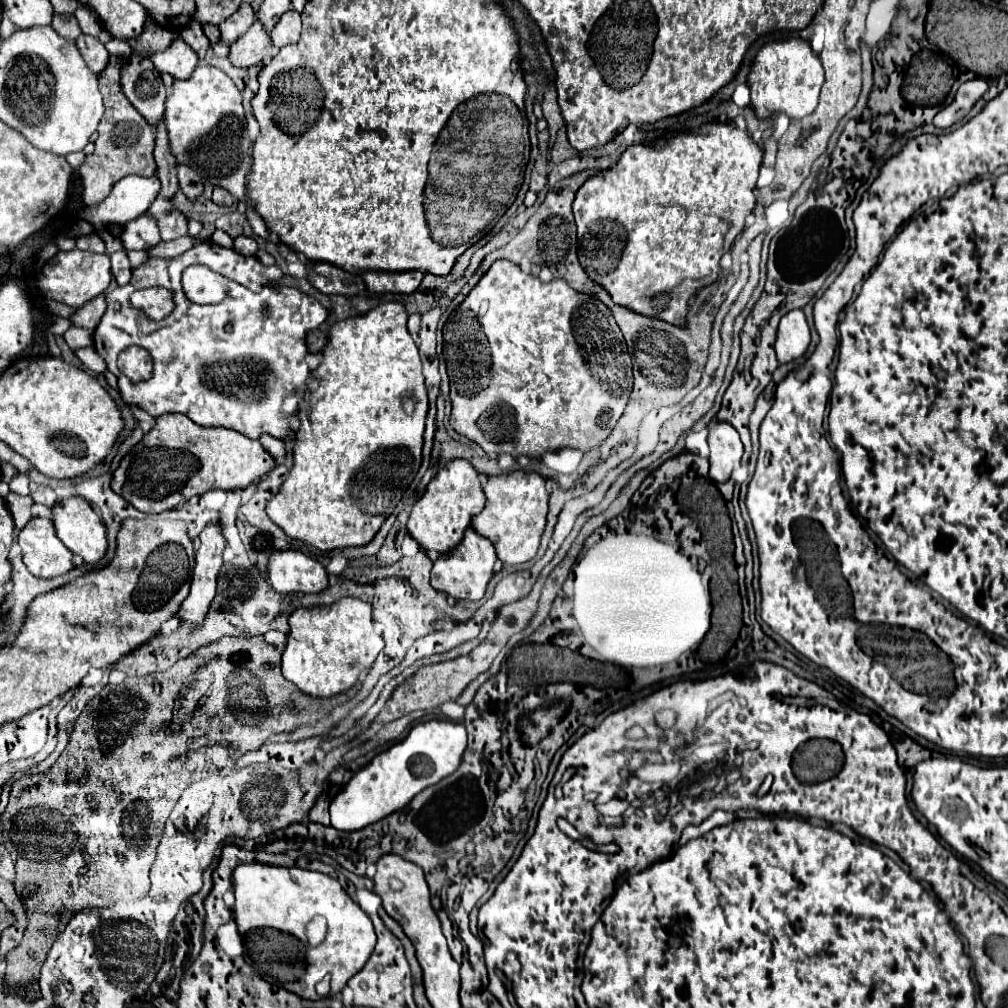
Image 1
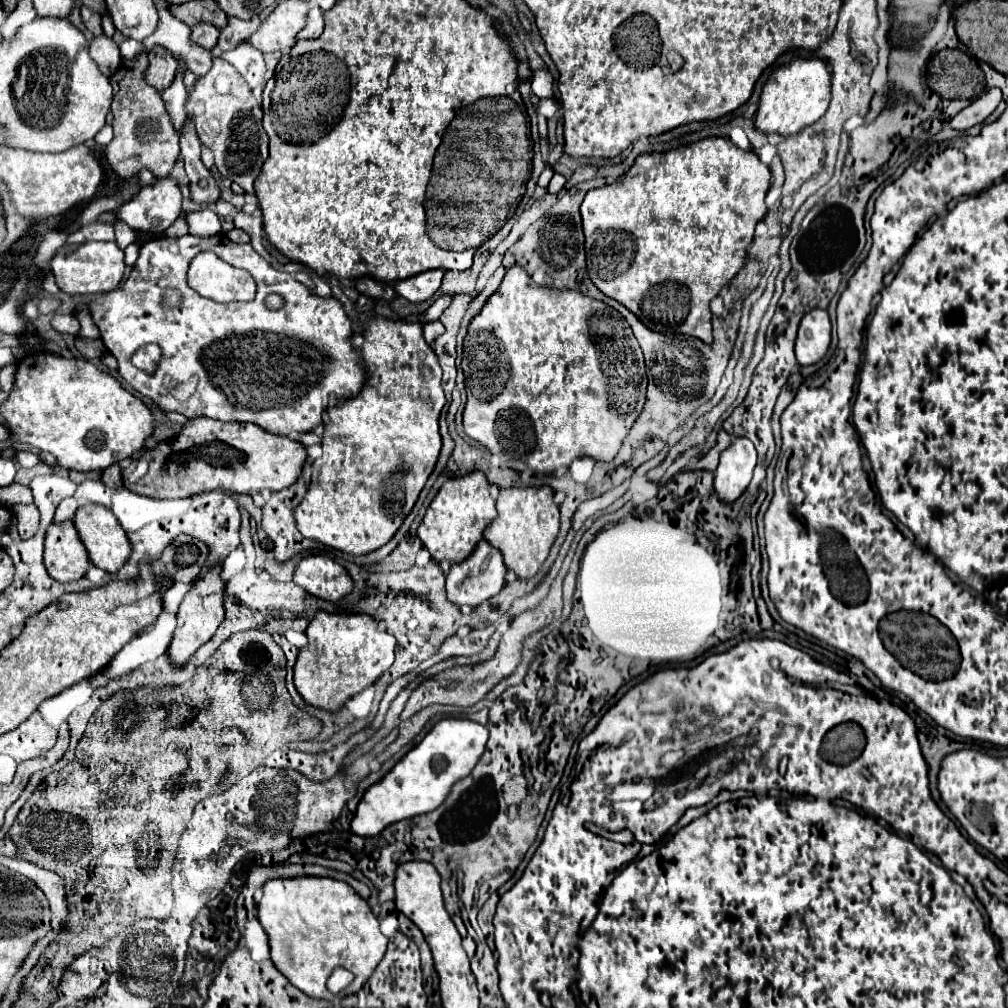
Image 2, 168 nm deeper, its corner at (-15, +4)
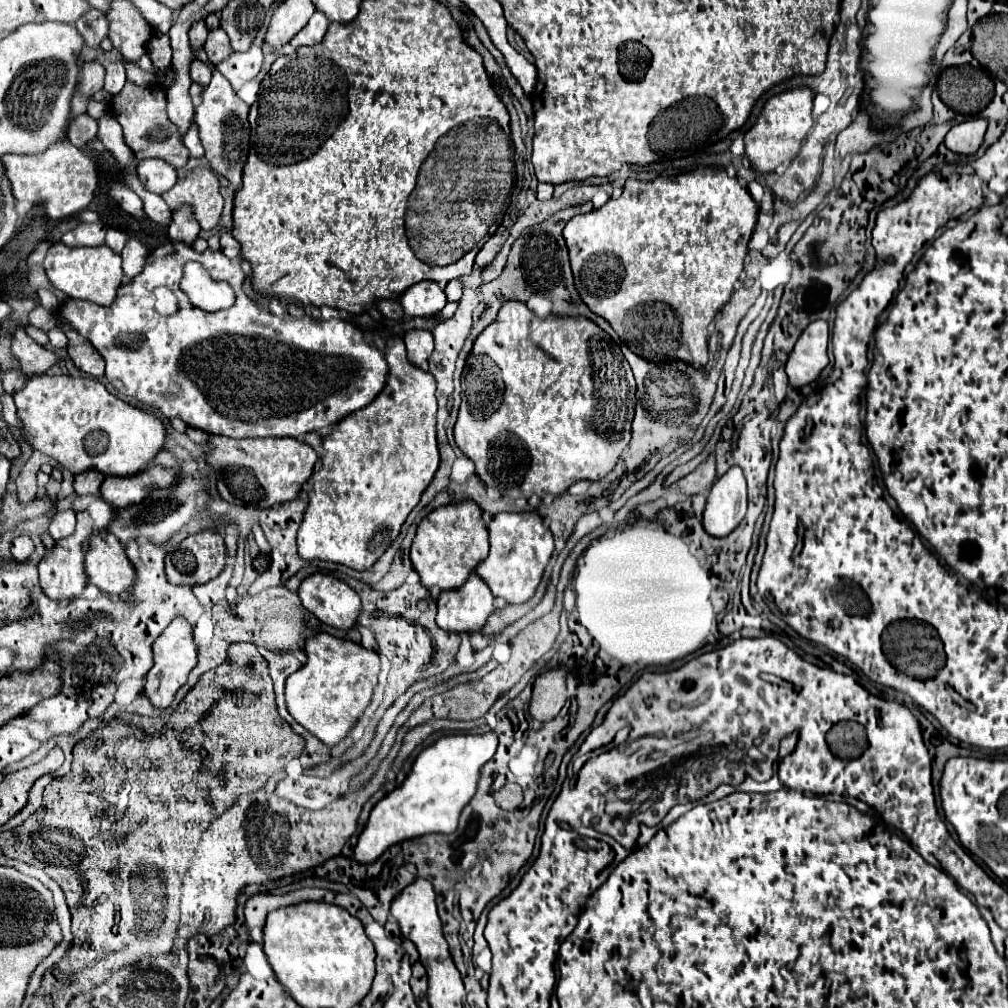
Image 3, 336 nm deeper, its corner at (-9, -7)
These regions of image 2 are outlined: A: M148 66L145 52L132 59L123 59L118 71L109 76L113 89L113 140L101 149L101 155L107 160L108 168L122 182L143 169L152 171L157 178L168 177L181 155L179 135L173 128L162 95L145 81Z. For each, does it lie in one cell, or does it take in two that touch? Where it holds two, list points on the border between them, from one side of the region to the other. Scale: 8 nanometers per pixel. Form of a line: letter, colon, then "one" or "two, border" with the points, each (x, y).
A: one

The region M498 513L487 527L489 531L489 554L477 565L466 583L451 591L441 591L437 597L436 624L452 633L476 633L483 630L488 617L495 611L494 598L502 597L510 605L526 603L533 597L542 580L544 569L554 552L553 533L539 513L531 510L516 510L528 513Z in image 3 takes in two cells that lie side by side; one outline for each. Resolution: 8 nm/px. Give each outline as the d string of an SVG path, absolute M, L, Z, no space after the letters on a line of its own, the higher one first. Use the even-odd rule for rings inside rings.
M516 510L528 513L498 513L487 527L489 531L489 554L476 567L476 575L488 585L494 597L502 597L510 605L526 603L533 597L542 580L544 569L554 552L553 533L539 513L531 510Z
M472 572L466 583L451 591L441 591L437 597L437 614L436 624L444 631L452 633L476 633L483 630L488 617L495 611L494 596L492 595L488 585L477 577L476 572Z

